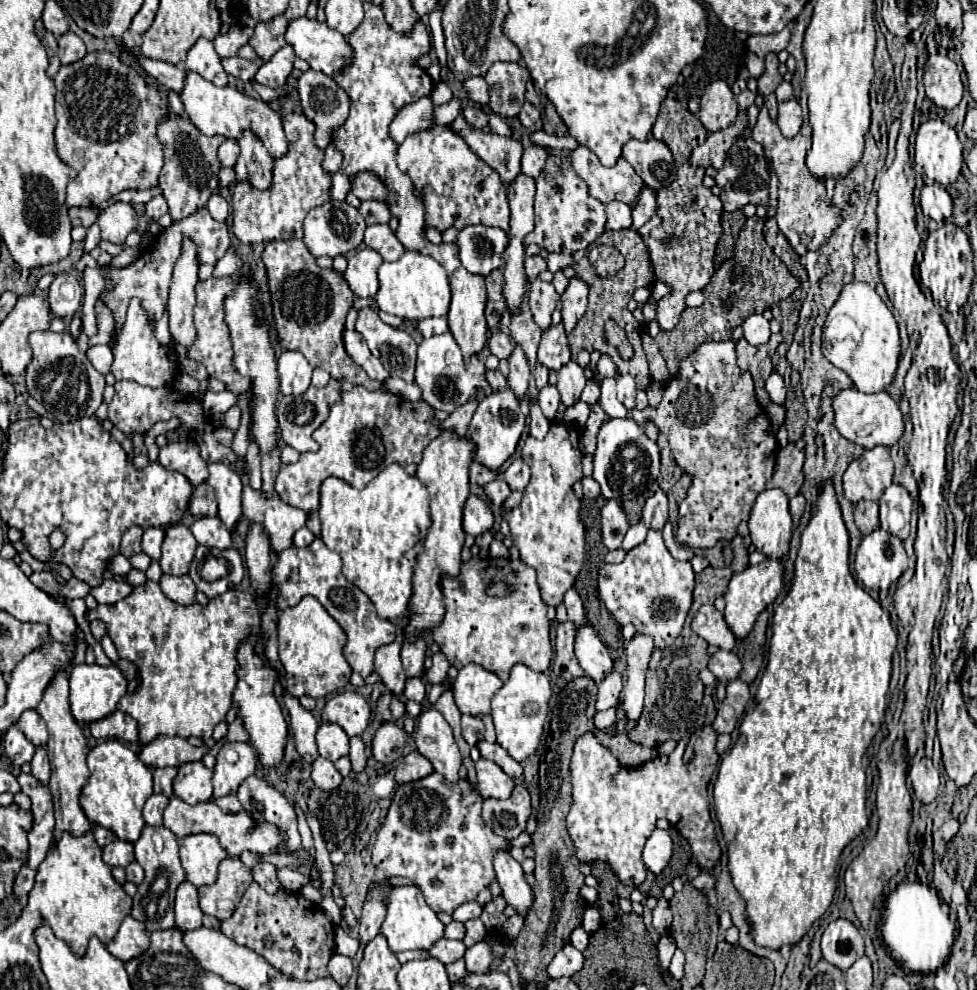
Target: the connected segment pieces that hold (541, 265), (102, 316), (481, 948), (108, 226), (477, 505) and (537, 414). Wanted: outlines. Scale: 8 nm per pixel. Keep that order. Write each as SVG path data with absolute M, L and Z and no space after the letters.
M540 255L528 257L528 259L526 259L524 269L526 269L526 279L528 279L528 281L532 281L532 279L536 279L542 271L546 271L546 261L544 261Z
M98 299L95 303L95 313L97 320L97 335L90 338L89 346L97 344L109 344L111 342L111 334L115 328L115 322L112 312L105 303Z
M480 941L480 943L472 945L470 949L466 949L464 961L466 961L468 973L486 973L490 969L490 961L492 961L486 941Z
M122 201L108 205L98 217L102 239L116 243L116 245L124 245L126 235L136 229L136 223L138 223L138 217L136 217L134 207Z
M470 495L466 505L464 505L464 531L472 537L488 531L494 523L492 511L488 507L488 503L484 499L480 499L478 495Z
M526 393L524 397L522 397L522 401L528 405L528 409L530 409L530 435L532 437L536 437L536 439L542 439L542 437L546 437L546 433L550 431L550 421L542 415L542 411L538 409L538 403L536 403L536 399L530 399L530 395Z

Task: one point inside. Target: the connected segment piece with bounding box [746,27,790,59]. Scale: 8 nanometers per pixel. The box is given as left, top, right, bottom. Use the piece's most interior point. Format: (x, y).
(761, 44)

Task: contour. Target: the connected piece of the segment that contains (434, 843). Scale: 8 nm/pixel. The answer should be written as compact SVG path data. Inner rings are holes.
M432 773L424 779L404 783L396 789L392 797L392 805L388 809L388 815L378 831L372 861L374 865L384 871L388 877L406 877L414 881L428 907L432 911L444 911L452 915L452 911L468 901L474 901L476 895L490 885L494 879L492 869L492 855L496 849L510 849L510 843L498 835L494 835L480 817L482 797L472 789L472 803L462 801L462 789L446 783L446 779L440 773Z

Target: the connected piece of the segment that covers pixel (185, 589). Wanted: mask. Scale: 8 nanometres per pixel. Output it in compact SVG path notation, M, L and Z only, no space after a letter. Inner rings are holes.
M162 575L160 589L170 601L174 601L178 605L194 605L196 603L196 585L190 581L188 575L182 575L182 577Z

